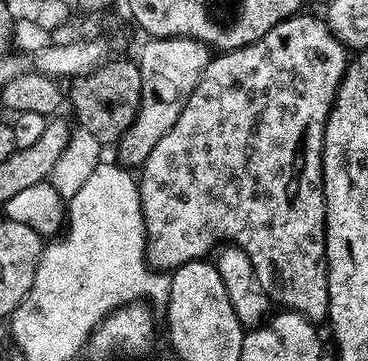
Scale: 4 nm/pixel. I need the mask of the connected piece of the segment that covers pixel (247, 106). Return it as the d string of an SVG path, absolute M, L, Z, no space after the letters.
M305 16L288 17L286 21L271 27L271 31L263 35L263 39L247 47L218 52L209 60L179 119L175 119L175 127L171 127L171 131L167 131L167 135L163 135L159 143L155 143L155 151L151 151L145 164L140 166L139 184L145 224L145 257L154 270L178 269L180 265L208 258L218 248L219 243L232 243L238 245L249 256L255 271L262 279L269 279L273 272L277 272L275 301L276 304L277 301L281 304L278 306L302 313L314 323L321 323L329 315L329 270L325 264L325 180L321 170L321 156L329 112L339 91L339 83L345 78L345 68L349 65L351 57L345 45L339 43L339 39L335 39L335 35L326 27L320 16Z

